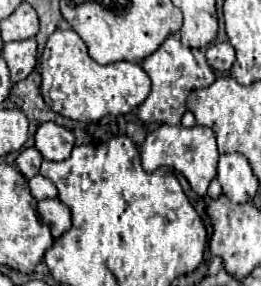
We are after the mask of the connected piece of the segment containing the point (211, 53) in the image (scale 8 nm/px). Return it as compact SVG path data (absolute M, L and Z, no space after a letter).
M222 42L222 44L212 44L206 50L206 60L208 64L218 70L218 72L228 72L236 60L234 56L234 48L230 42Z

